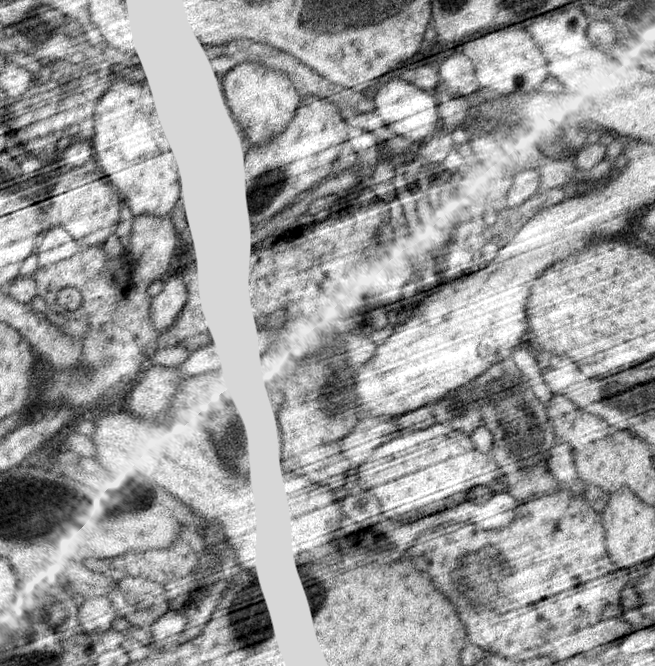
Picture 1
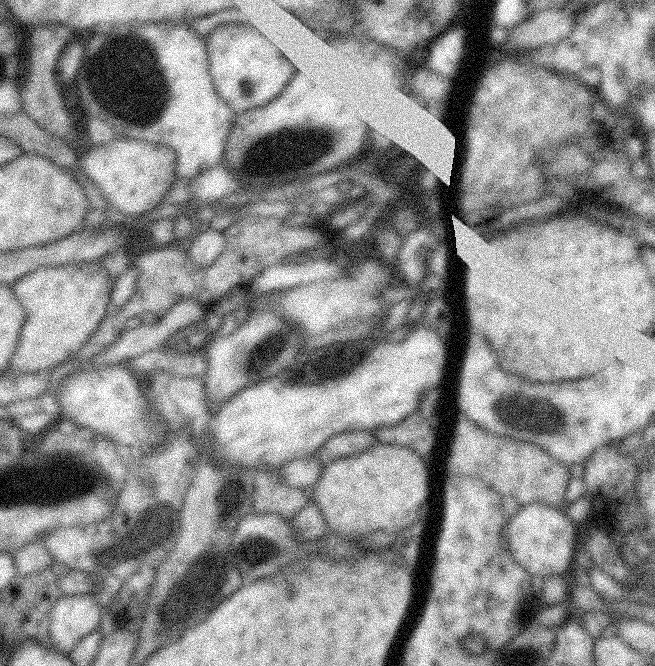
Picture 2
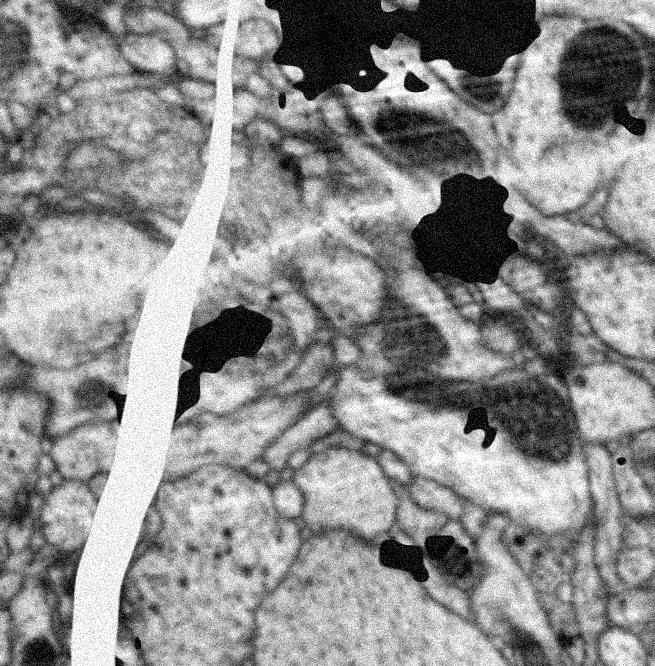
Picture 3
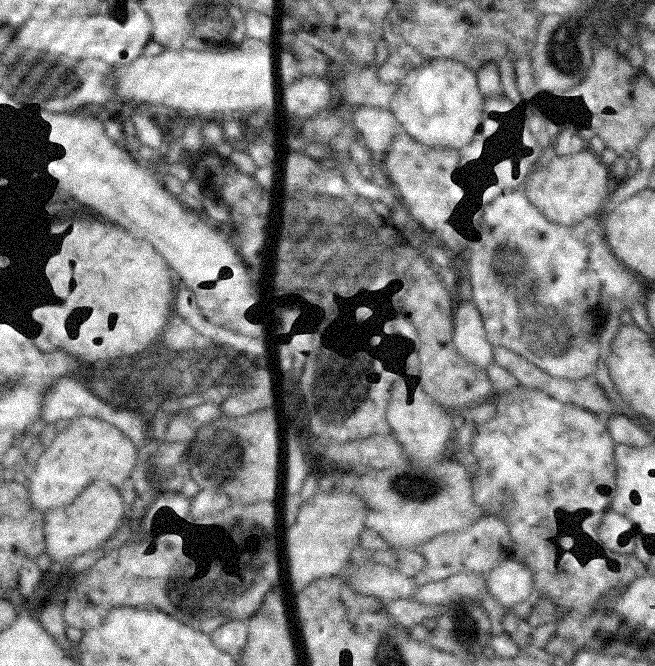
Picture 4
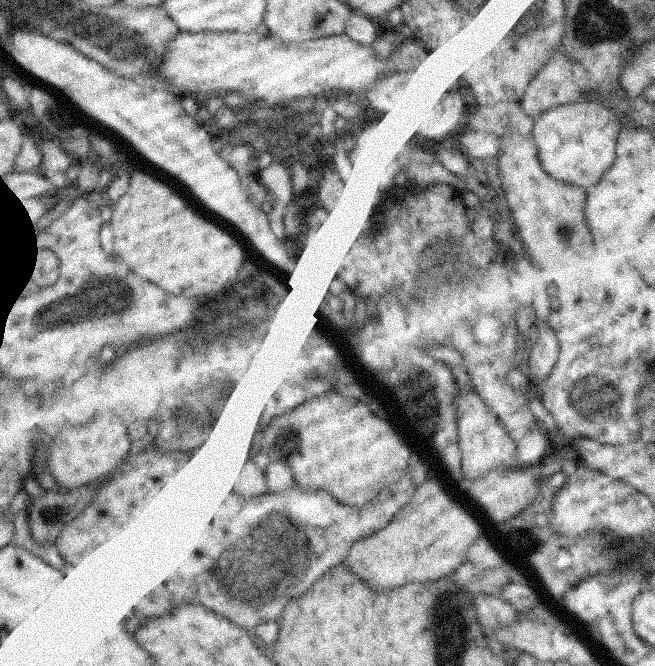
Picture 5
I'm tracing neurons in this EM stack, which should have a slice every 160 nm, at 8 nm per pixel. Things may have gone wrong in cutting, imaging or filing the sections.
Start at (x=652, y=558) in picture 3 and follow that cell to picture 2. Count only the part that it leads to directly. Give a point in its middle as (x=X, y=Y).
(x=143, y=526)

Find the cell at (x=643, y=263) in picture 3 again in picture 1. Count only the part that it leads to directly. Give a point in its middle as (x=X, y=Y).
(x=1, y=367)

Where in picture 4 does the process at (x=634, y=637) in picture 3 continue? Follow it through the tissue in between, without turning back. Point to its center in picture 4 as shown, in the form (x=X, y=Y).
(x=510, y=582)

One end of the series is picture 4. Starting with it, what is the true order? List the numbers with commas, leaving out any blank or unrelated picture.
4, 5, 1, 2, 3

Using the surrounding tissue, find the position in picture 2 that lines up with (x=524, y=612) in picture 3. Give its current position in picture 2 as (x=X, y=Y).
(x=160, y=596)

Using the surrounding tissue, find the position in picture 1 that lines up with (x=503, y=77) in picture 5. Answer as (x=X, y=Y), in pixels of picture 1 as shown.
(x=338, y=67)

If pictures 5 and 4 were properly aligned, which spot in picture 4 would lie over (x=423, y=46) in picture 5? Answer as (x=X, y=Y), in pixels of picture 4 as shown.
(x=299, y=40)

